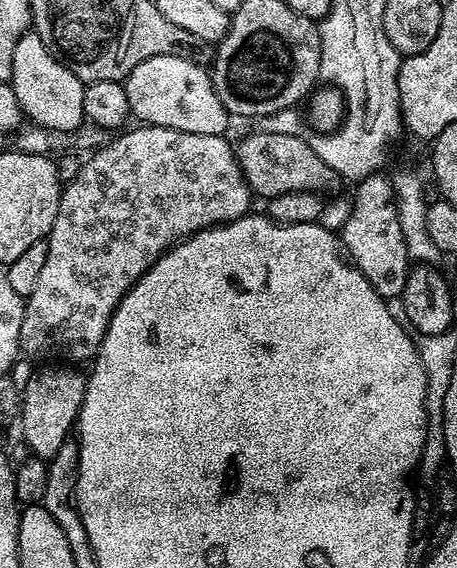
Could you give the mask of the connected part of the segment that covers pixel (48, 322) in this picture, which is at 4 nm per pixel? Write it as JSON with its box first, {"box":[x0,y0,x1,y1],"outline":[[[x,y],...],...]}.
{"box":[18,125,252,365],"outline":[[[134,125],[123,130],[105,145],[97,148],[89,156],[90,159],[78,171],[78,176],[71,183],[67,182],[62,189],[60,205],[56,213],[56,221],[52,225],[46,239],[48,258],[44,260],[44,269],[36,281],[36,289],[25,300],[26,312],[24,321],[20,325],[20,341],[18,342],[21,354],[34,361],[65,361],[70,365],[78,365],[81,359],[93,360],[98,353],[98,347],[104,341],[104,333],[110,324],[112,313],[118,307],[118,302],[134,288],[134,283],[149,269],[159,257],[166,254],[170,248],[185,239],[191,239],[196,233],[206,231],[209,227],[220,227],[224,223],[231,223],[244,217],[251,210],[250,199],[252,192],[244,173],[238,164],[238,156],[231,140],[226,135],[205,135],[204,133],[184,133],[167,127],[151,127],[149,125]]]}

